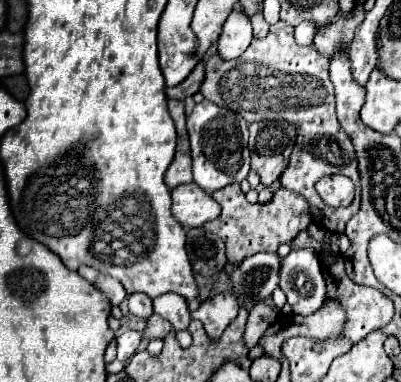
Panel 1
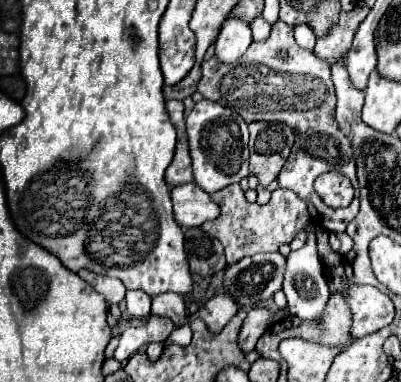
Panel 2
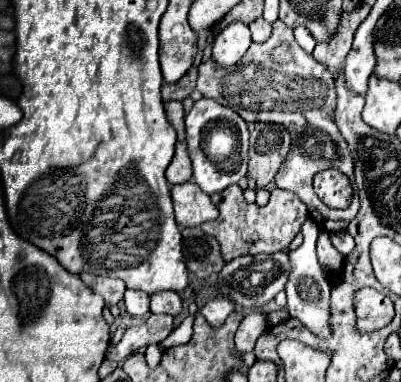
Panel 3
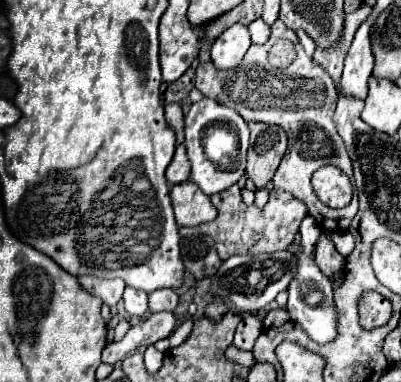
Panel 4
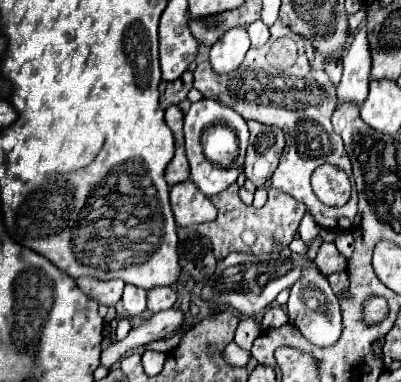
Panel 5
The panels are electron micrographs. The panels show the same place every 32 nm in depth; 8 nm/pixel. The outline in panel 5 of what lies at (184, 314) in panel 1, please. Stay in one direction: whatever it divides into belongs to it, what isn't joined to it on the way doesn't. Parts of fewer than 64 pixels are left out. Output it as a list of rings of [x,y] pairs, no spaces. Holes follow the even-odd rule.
[[[154,288],[148,292],[148,310],[150,312],[160,312],[160,310],[170,310],[176,304],[176,292],[172,288]]]

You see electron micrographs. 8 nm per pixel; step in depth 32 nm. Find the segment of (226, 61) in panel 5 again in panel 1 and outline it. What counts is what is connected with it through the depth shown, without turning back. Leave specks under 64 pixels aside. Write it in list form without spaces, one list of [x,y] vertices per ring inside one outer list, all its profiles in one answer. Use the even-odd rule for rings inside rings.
[[[240,4],[234,6],[228,20],[224,22],[224,30],[218,38],[218,52],[220,56],[232,60],[238,58],[252,42],[252,26],[250,18],[244,14]]]

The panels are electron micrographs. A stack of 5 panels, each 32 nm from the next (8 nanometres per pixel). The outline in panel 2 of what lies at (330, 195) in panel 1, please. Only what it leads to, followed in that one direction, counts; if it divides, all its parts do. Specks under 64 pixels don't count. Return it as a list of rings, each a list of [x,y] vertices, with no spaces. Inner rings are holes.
[[[328,172],[316,178],[316,192],[326,206],[342,208],[348,206],[354,198],[354,188],[350,180],[340,172]]]

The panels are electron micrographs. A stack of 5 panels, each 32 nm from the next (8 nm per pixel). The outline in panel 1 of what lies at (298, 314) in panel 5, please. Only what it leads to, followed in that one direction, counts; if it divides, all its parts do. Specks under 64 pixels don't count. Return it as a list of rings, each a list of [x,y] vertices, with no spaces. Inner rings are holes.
[[[312,248],[292,250],[282,258],[280,288],[288,296],[288,304],[294,308],[294,314],[308,316],[322,308],[326,284],[318,254]]]

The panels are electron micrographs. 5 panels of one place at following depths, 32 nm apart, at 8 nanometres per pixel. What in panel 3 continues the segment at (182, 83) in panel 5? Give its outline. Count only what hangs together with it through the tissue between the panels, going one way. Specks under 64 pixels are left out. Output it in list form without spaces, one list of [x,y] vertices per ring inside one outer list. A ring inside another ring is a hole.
[[[192,66],[186,72],[186,76],[182,76],[176,84],[162,84],[162,98],[164,98],[164,102],[188,98],[190,92],[196,88],[196,78],[198,78],[198,68]]]

